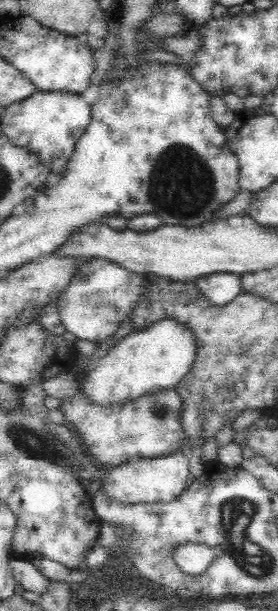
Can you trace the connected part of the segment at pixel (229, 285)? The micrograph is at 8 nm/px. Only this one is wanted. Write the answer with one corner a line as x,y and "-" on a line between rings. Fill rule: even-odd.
212,273
194,281
198,291
210,304
223,306
240,295
240,274

